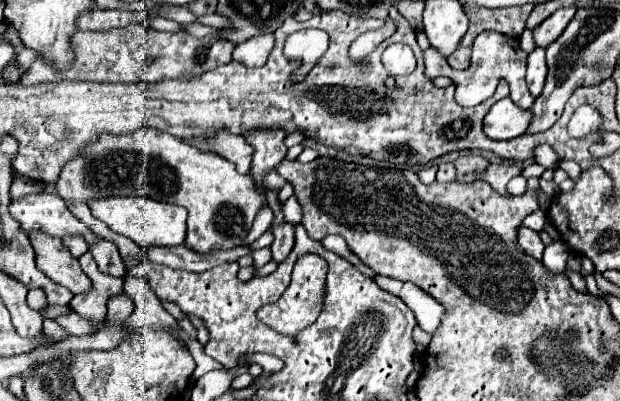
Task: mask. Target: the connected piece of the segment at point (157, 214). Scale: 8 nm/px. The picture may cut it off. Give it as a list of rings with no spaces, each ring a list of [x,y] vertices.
[[[102,198],[90,202],[92,216],[106,222],[116,234],[134,240],[140,248],[154,246],[180,246],[186,238],[186,210],[170,206],[168,202],[154,202],[146,198]]]

